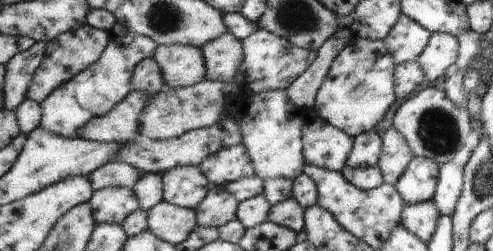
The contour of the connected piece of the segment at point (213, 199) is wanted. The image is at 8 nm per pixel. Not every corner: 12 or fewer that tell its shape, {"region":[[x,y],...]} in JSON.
{"region":[[212,186],[197,210],[200,226],[222,228],[236,218],[238,200]]}

